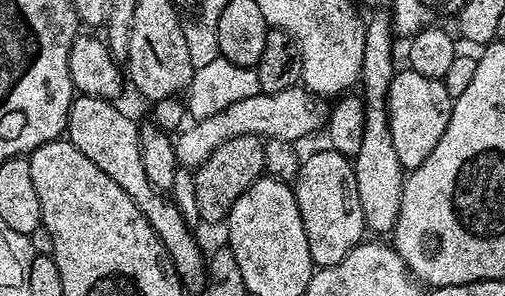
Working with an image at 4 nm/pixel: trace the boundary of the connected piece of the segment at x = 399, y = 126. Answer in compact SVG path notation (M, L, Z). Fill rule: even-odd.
M410 68L396 73L391 87L387 89L387 119L391 122L393 148L404 171L410 172L425 164L429 152L437 148L437 140L441 140L441 136L445 136L445 128L449 128L452 105L453 99L442 80L421 76Z

